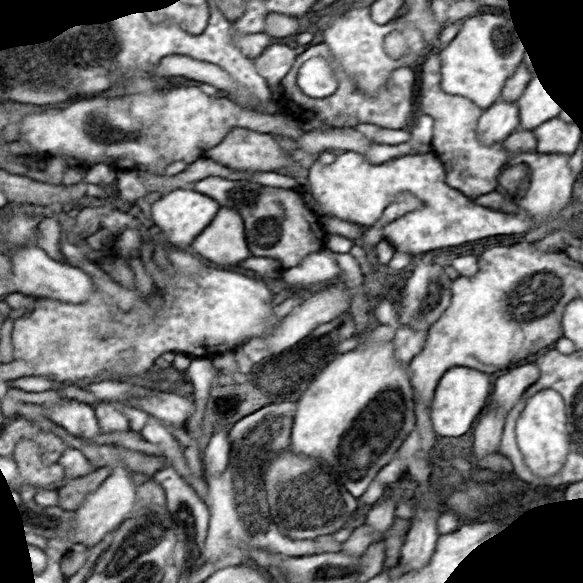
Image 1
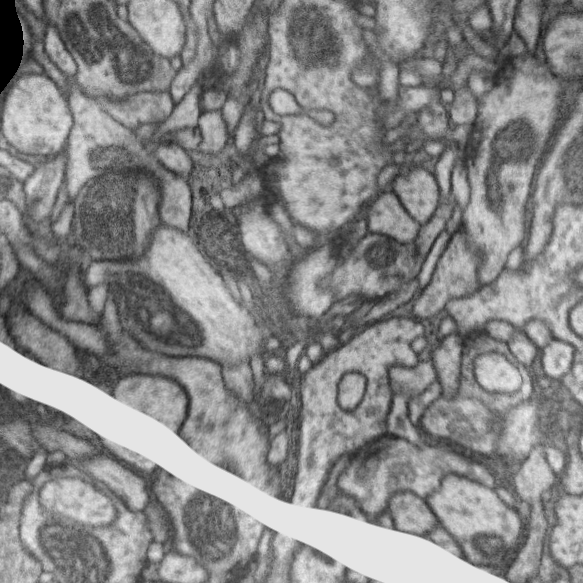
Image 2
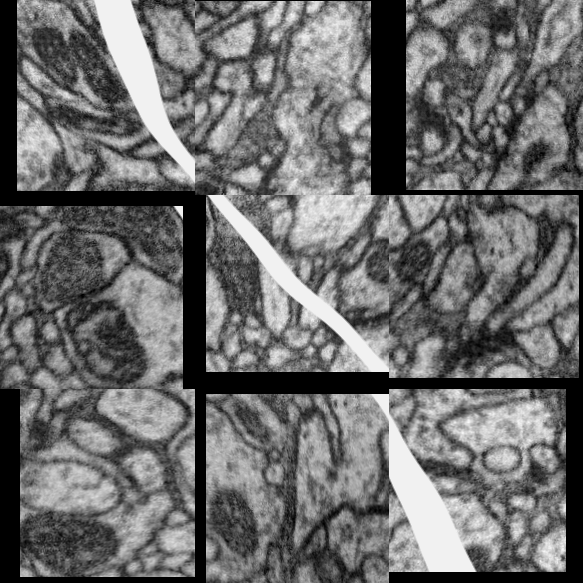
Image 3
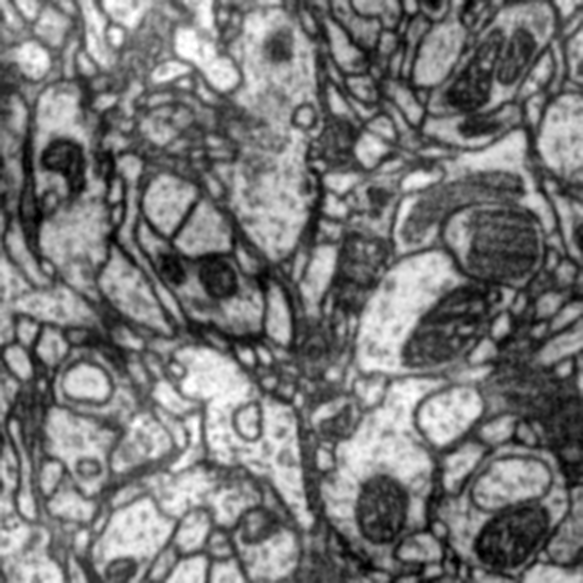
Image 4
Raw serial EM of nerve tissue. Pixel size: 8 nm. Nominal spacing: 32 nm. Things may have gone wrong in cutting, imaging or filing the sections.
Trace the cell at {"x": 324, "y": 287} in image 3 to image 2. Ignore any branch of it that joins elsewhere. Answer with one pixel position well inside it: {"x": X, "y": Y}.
{"x": 307, "y": 302}

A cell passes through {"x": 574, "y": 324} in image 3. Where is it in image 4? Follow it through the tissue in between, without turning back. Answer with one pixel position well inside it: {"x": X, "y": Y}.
{"x": 27, "y": 330}

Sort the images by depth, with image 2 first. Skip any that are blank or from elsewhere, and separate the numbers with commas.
2, 4, 1, 3

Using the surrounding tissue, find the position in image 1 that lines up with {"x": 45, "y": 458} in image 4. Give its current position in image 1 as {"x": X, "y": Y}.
{"x": 369, "y": 10}

